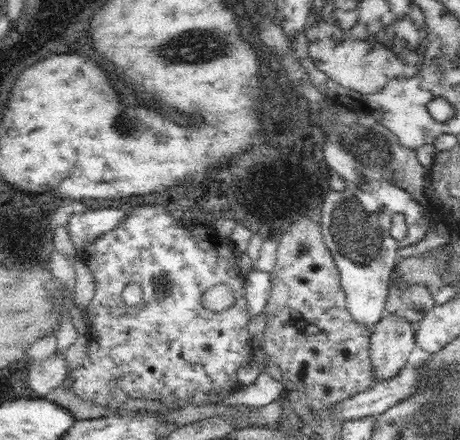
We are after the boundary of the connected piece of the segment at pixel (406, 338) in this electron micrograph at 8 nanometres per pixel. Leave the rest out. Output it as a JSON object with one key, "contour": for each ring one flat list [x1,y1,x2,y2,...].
{"contour":[[385,308,371,331,372,362,378,380,401,371,417,345,416,326,409,317]]}

